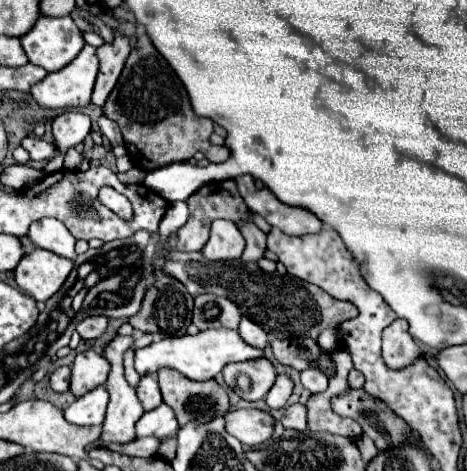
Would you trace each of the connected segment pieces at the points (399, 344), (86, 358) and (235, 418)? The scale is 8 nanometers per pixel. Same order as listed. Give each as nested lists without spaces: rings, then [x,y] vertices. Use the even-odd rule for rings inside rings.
[[[397,318],[383,330],[383,360],[389,368],[405,368],[405,364],[411,364],[419,354],[421,350],[409,334],[407,320]]]
[[[87,350],[75,356],[71,366],[71,394],[75,398],[105,384],[109,374],[109,362],[95,350]]]
[[[233,410],[225,414],[225,428],[245,446],[263,444],[273,436],[275,418],[263,410]]]

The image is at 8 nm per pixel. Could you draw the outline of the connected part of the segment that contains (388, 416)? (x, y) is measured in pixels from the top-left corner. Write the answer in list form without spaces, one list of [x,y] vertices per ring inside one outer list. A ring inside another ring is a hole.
[[[363,388],[335,396],[333,410],[341,416],[357,420],[363,428],[363,434],[367,434],[379,450],[413,440],[405,420],[401,420],[401,416],[397,416],[383,400],[377,400]]]

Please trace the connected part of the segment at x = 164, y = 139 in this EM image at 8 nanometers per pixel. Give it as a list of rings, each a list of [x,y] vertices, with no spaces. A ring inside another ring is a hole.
[[[147,34],[137,38],[121,78],[103,106],[103,116],[119,124],[133,164],[147,172],[171,162],[189,160],[195,152],[203,152],[209,162],[223,162],[229,158],[227,146],[217,146],[209,140],[213,134],[213,120],[193,112],[185,86]]]

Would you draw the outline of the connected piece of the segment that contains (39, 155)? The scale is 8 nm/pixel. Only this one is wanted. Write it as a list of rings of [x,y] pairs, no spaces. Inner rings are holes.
[[[27,136],[21,144],[31,154],[31,160],[49,160],[57,152],[53,142],[47,142],[47,140],[37,138],[37,136]]]

